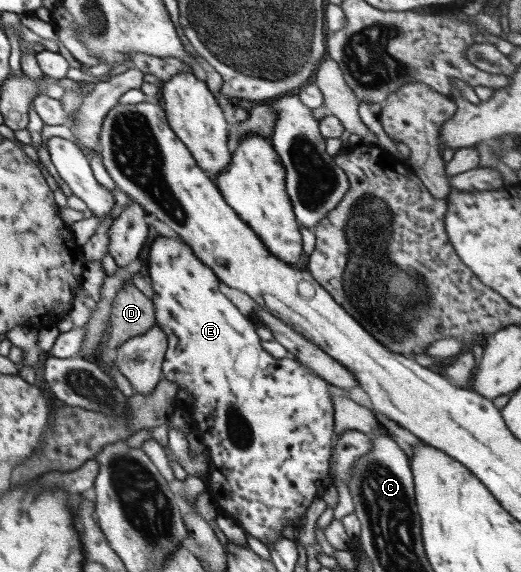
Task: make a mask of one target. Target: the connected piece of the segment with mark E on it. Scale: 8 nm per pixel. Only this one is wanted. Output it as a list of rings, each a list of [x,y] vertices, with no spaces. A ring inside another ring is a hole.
[[[162,236],[152,239],[150,242],[149,250],[146,252],[147,275],[149,280],[151,280],[151,287],[154,293],[152,304],[154,305],[155,323],[167,336],[167,350],[160,367],[161,378],[167,381],[174,381],[178,385],[178,391],[184,391],[192,397],[192,402],[187,409],[190,415],[190,432],[201,439],[210,459],[209,472],[205,477],[206,491],[210,495],[210,499],[215,503],[218,515],[225,515],[228,518],[235,519],[243,531],[265,545],[278,541],[279,538],[283,538],[281,529],[287,521],[291,521],[297,530],[301,527],[305,519],[305,511],[311,505],[311,501],[321,498],[325,488],[332,483],[332,476],[328,471],[328,461],[330,460],[333,446],[332,438],[334,437],[334,431],[332,430],[334,409],[328,391],[330,384],[297,360],[288,358],[275,359],[267,351],[263,351],[255,332],[256,326],[252,325],[245,316],[241,315],[237,308],[229,302],[229,299],[217,290],[218,279],[213,275],[213,271],[203,265],[204,263],[199,261],[199,258],[191,252],[191,249],[184,242],[179,241],[179,239]]]

